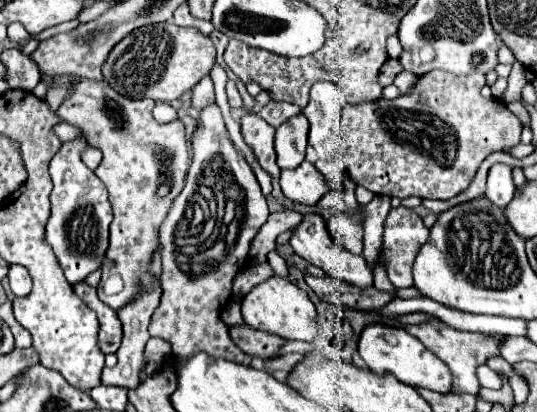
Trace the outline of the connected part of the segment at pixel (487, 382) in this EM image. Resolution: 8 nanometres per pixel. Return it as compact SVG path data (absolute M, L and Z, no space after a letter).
M487 366L477 368L477 376L479 376L479 382L481 382L483 388L501 388L503 386L501 376L497 372L493 372L491 368L487 368Z

